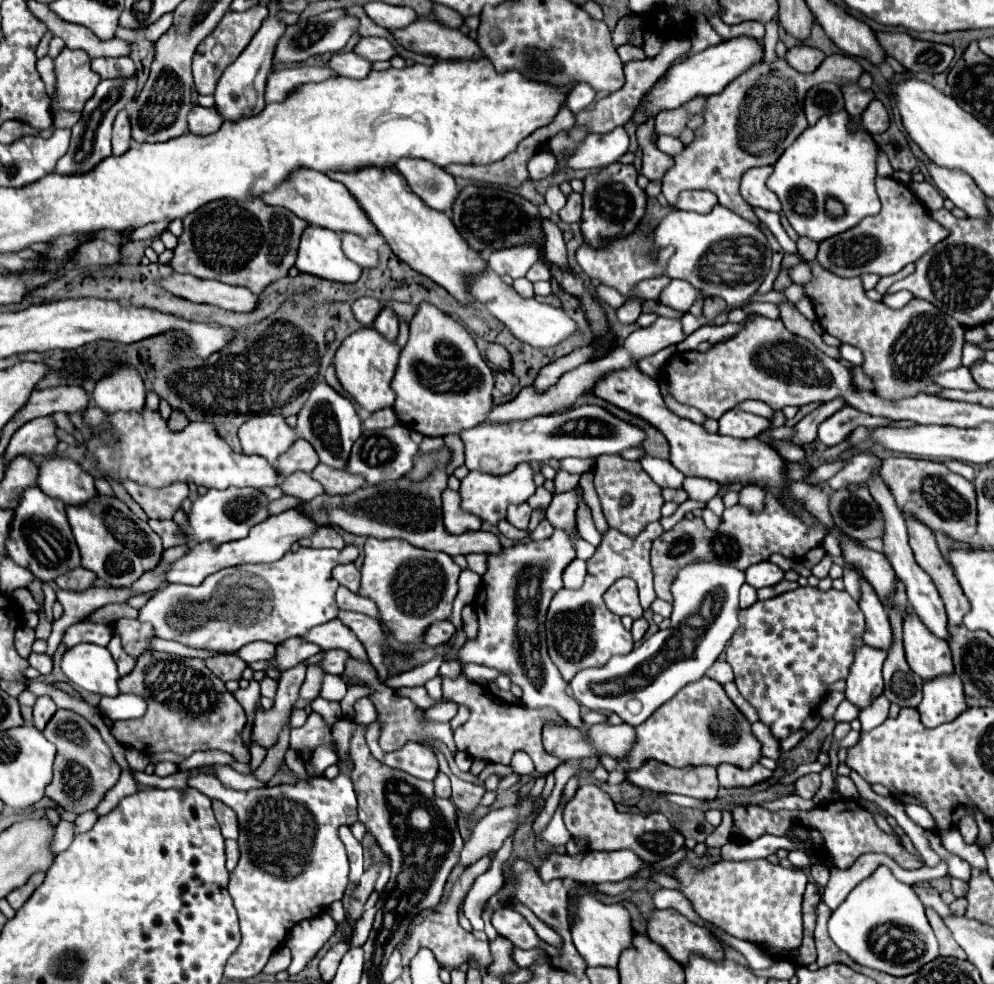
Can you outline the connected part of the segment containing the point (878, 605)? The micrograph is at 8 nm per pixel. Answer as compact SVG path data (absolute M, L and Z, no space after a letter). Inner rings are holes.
M865 580L861 582L861 592L863 592L863 596L859 600L859 606L861 606L861 612L865 614L865 622L867 622L863 640L871 648L889 650L889 646L893 644L893 632L891 632L887 608L883 606L879 596L873 592L873 588Z

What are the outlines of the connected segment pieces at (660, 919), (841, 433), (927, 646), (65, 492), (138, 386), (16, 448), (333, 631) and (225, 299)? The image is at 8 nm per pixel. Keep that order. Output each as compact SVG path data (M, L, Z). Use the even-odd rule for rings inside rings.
M673 908L653 912L647 924L647 936L669 952L669 956L679 964L687 964L691 954L709 958L713 962L725 960L721 942L707 928L689 922Z
M843 406L839 412L829 416L829 420L823 420L819 424L817 436L825 446L835 446L843 442L849 432L857 426L887 426L893 424L893 420L885 420L881 416L865 416L863 412L857 412L857 408Z
M909 610L909 614L903 618L903 644L909 666L923 680L953 674L949 644L929 634L913 610Z
M47 458L39 466L39 480L37 486L51 498L63 500L65 504L81 504L81 500L89 500L89 496L97 496L95 480L89 476L77 462L67 458Z
M117 368L113 376L97 380L91 398L105 412L141 410L145 406L145 386L137 368Z
M37 418L29 420L25 428L17 430L17 436L9 442L9 448L5 450L5 464L17 456L31 456L31 454L41 454L41 456L51 456L55 452L57 444L55 436L55 422L51 418Z
M339 618L325 622L317 628L313 628L313 632L303 636L307 642L315 642L319 644L323 650L331 650L331 648L345 648L355 660L367 660L367 652L361 644L361 640L355 636L355 632L345 626Z
M171 274L161 280L161 286L191 302L207 302L233 312L249 312L257 302L257 296L247 288L229 286L217 280L199 280L189 274Z

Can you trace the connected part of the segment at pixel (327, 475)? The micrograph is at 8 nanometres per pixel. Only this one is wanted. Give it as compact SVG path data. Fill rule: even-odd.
M321 462L311 472L311 476L317 482L321 482L321 486L325 488L325 494L329 494L329 496L345 496L345 494L355 492L357 488L361 488L365 484L365 480L361 476L353 476L345 470L329 468L327 464L321 464Z

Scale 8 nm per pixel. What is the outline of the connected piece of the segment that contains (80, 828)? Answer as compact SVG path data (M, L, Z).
M93 810L93 812L83 812L83 814L79 814L77 820L75 820L75 834L81 834L81 832L91 830L97 818L99 818L99 816L97 816L95 810Z

